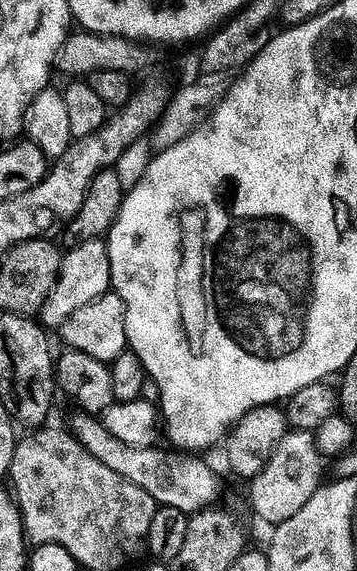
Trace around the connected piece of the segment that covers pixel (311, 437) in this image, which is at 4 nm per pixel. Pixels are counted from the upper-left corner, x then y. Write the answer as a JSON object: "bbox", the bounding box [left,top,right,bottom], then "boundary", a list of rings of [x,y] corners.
{"bbox":[249,430,325,525],"boundary":[[[292,430],[279,443],[267,467],[250,481],[249,501],[261,520],[271,523],[270,525],[278,525],[291,519],[320,489],[324,480],[325,463],[318,451],[315,436],[314,432]]]}

